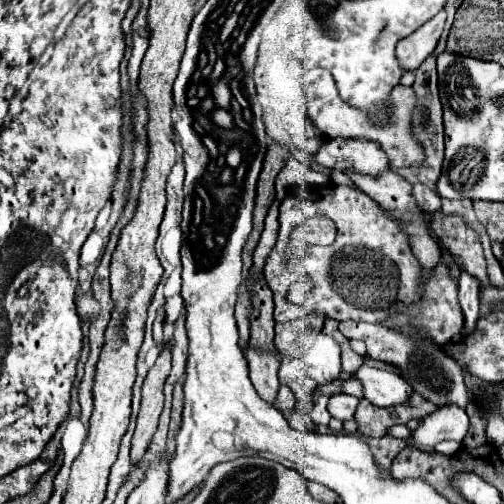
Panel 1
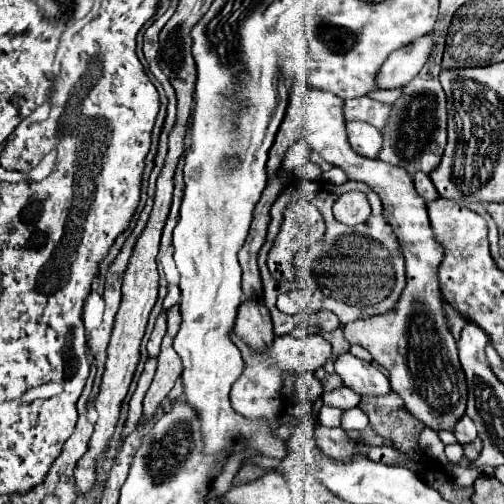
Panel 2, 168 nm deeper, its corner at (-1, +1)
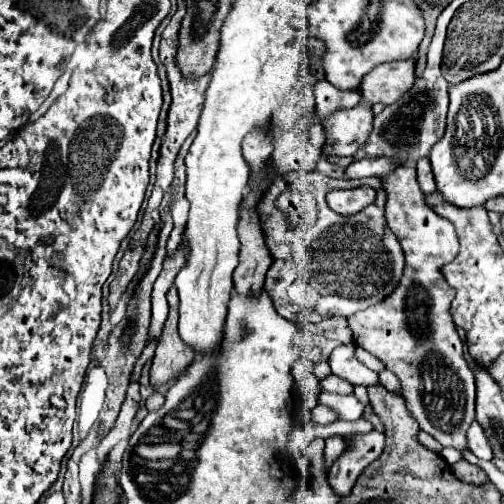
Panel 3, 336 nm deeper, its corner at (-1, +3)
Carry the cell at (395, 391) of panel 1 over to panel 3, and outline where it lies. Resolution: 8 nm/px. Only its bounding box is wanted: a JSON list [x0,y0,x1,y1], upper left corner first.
[329,343,379,385]

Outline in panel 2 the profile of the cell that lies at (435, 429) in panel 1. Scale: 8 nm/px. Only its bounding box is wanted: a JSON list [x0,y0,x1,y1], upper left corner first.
[455,415,477,445]

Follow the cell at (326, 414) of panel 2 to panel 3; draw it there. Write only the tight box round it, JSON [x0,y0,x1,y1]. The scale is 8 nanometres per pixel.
[319,393,363,421]

